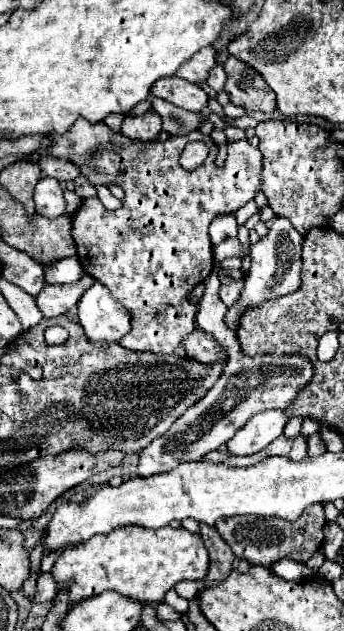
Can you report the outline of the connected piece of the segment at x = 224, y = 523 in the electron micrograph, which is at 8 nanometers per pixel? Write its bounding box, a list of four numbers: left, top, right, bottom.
[217,504,327,568]

